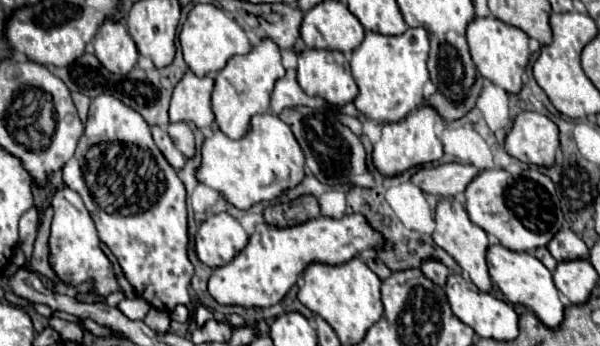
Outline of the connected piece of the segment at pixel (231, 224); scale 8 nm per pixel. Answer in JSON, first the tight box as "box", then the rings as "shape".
{"box":[195,212,247,268],"shape":[[[221,212],[209,218],[195,236],[197,256],[209,268],[219,268],[231,262],[245,246],[247,246],[247,232],[243,226],[229,214]]]}

